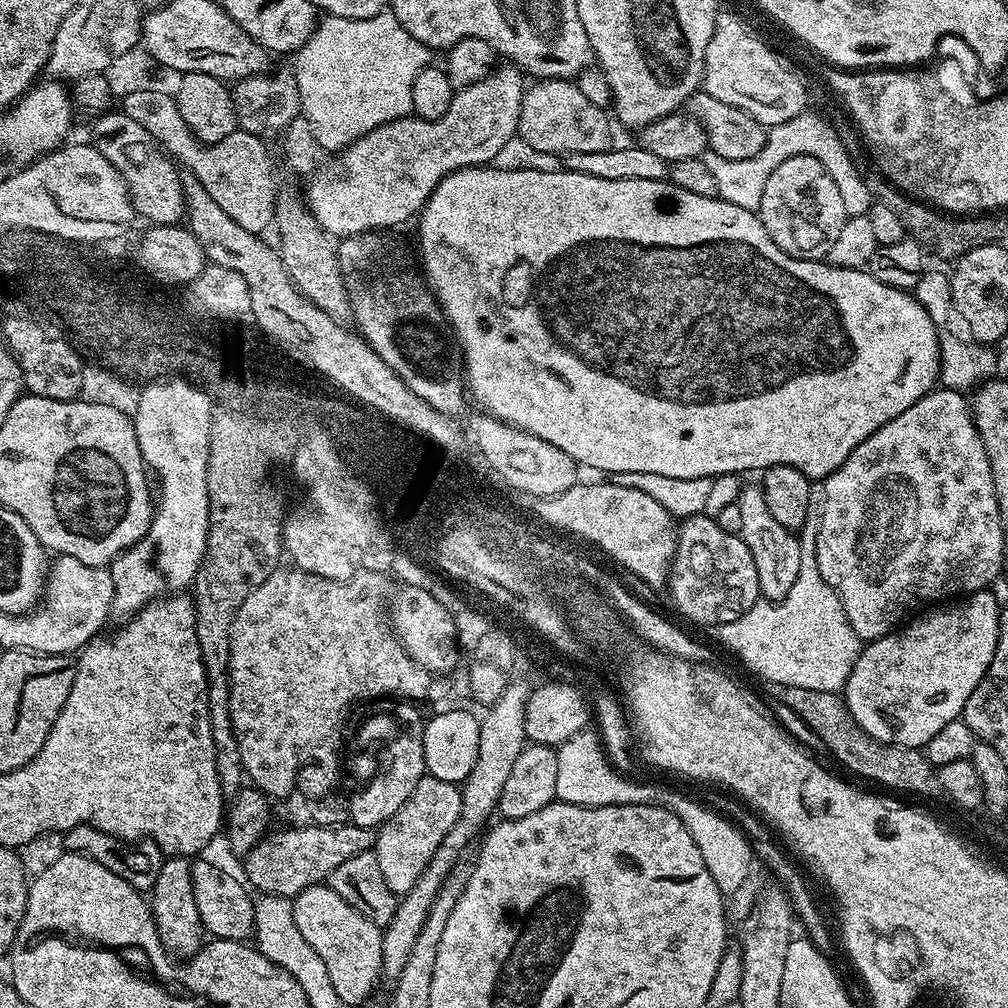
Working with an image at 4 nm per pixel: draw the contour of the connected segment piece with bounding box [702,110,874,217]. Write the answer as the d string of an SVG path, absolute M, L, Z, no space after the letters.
M805 110L790 122L771 125L767 129L768 137L752 158L742 158L741 160L731 160L722 158L714 154L711 150L705 151L702 159L706 170L710 170L710 175L714 177L716 196L719 199L730 202L734 206L742 206L742 210L756 212L762 202L762 190L766 190L766 178L782 162L786 162L795 156L809 156L818 162L834 178L834 186L838 186L838 194L842 194L842 206L846 206L846 214L849 216L867 216L873 206L874 197L872 191L868 189L868 181L856 169L853 153L846 150L844 143L840 141L839 131L835 127L831 128L818 113L813 110Z

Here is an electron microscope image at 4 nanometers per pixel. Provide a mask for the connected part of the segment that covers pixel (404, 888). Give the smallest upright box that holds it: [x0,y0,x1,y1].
[374,774,462,894]

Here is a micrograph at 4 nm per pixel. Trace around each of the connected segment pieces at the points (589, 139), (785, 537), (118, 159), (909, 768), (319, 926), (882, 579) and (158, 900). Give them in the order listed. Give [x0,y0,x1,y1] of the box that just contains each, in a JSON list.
[[519,80,613,154],[738,487,800,602],[91,110,186,226],[766,683,940,796],[292,882,382,1006],[814,387,1006,642],[150,855,206,958]]

